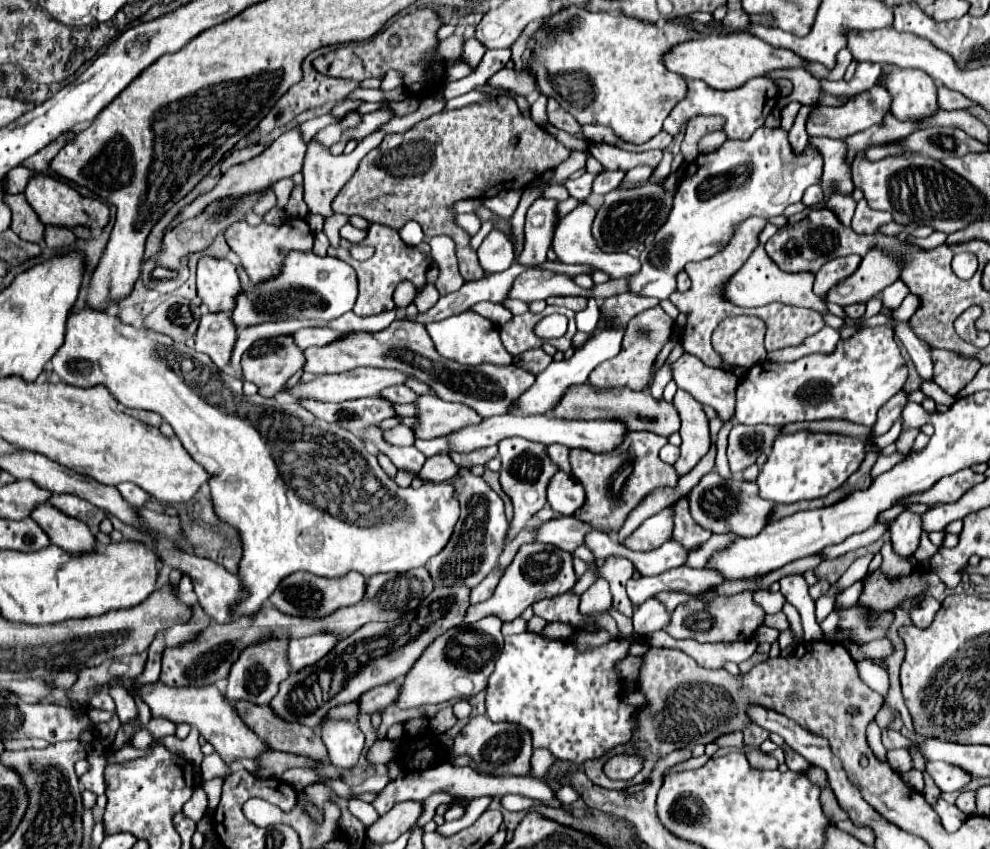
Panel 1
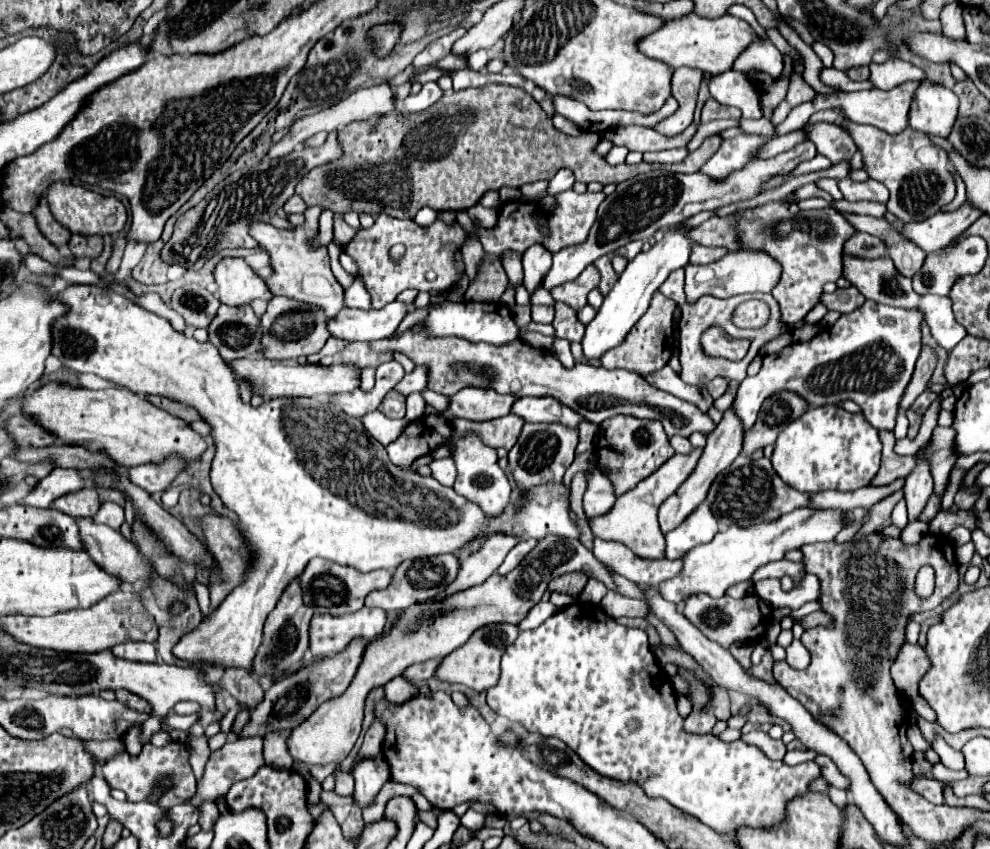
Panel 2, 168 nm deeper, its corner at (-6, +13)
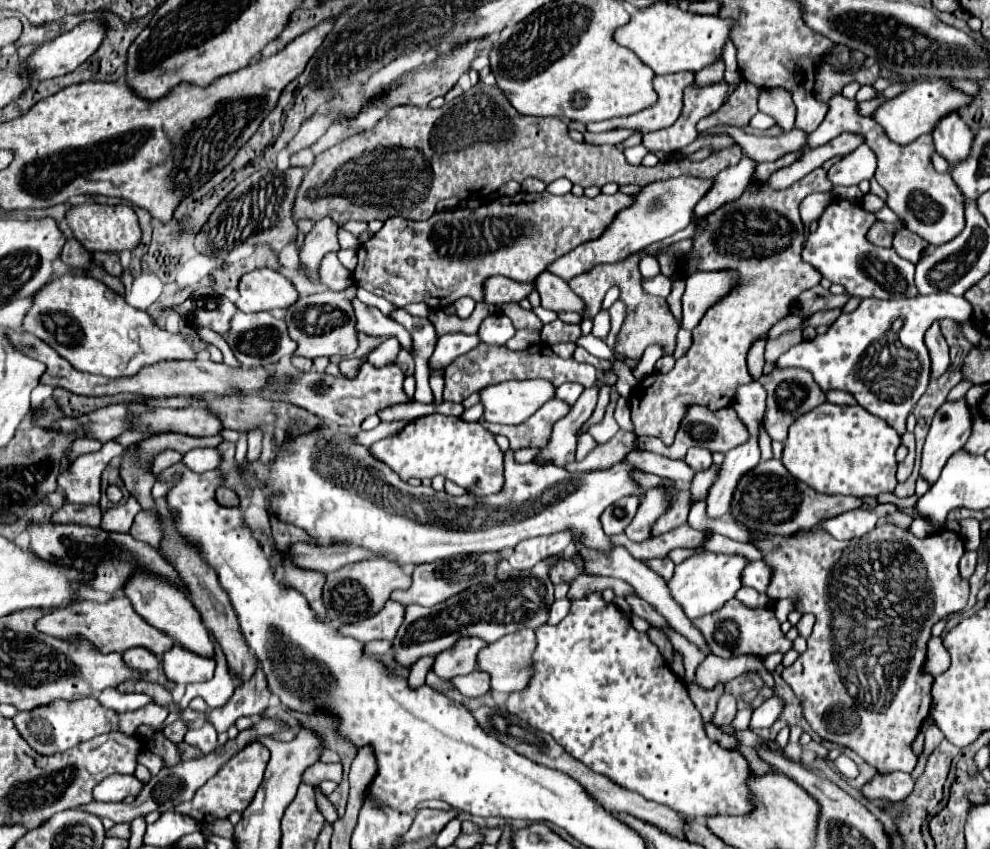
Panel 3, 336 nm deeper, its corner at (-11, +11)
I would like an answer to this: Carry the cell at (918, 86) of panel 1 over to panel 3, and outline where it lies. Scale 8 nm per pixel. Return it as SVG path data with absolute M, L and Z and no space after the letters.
M955 112L945 114L935 128L933 128L933 140L935 140L935 150L949 160L951 168L969 154L969 142L973 140L971 128L963 122L963 118Z

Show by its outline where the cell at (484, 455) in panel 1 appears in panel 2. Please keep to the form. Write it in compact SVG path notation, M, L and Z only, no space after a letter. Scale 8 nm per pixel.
M502 416L496 420L488 420L488 422L470 422L470 420L454 420L452 422L454 432L456 434L464 434L468 430L474 430L482 436L482 440L492 446L492 448L500 448L504 446L506 450L512 448L512 444L516 444L518 436L520 436L520 428L524 426L524 420L520 420L520 416Z

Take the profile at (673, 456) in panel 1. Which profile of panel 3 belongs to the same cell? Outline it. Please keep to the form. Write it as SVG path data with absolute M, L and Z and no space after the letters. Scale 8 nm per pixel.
M693 446L693 448L689 448L687 454L685 454L685 462L687 462L695 472L699 472L699 470L709 468L713 460L711 460L711 452L709 452L709 450Z

